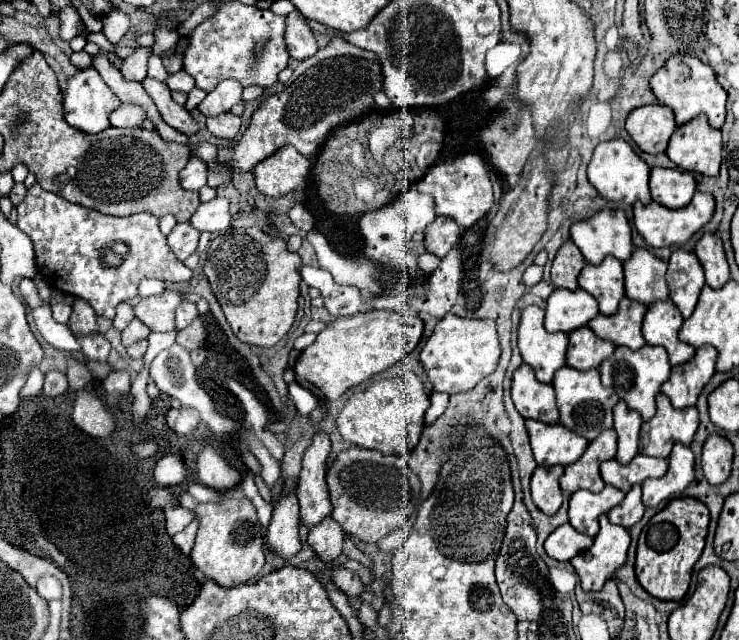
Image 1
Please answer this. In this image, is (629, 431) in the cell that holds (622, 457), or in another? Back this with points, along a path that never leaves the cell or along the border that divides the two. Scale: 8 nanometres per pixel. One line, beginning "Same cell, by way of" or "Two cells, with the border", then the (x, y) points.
Same cell, by way of (624, 434)

